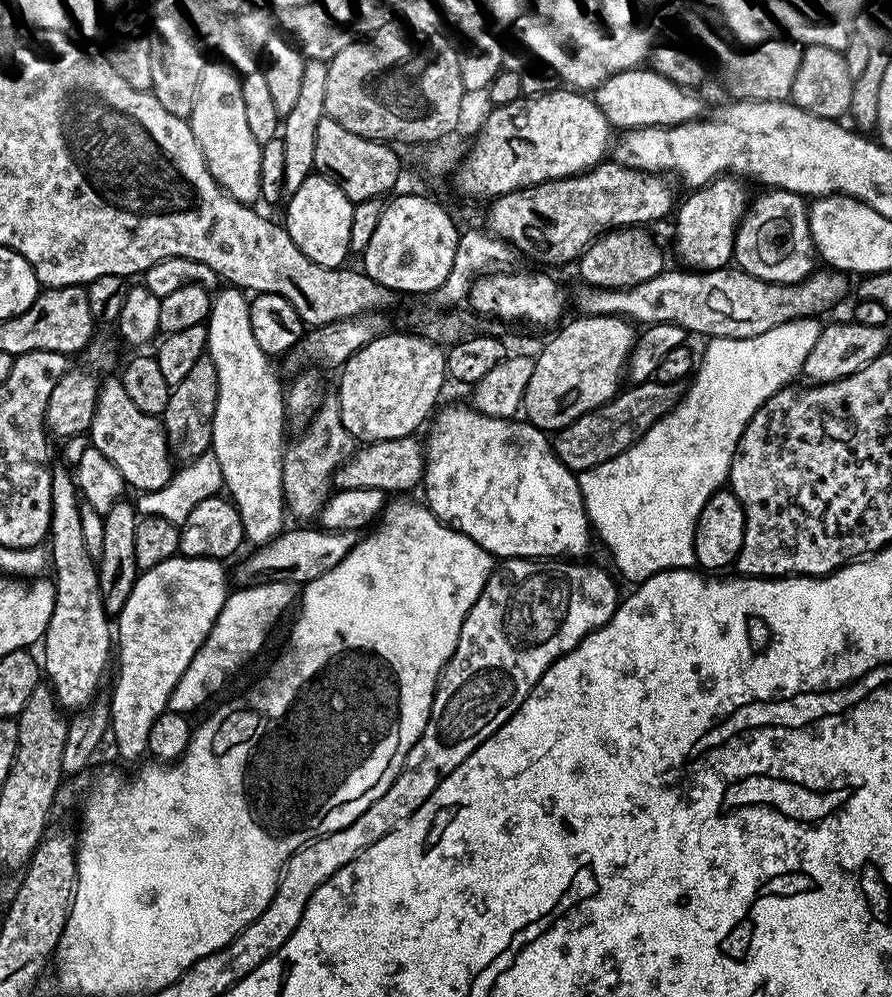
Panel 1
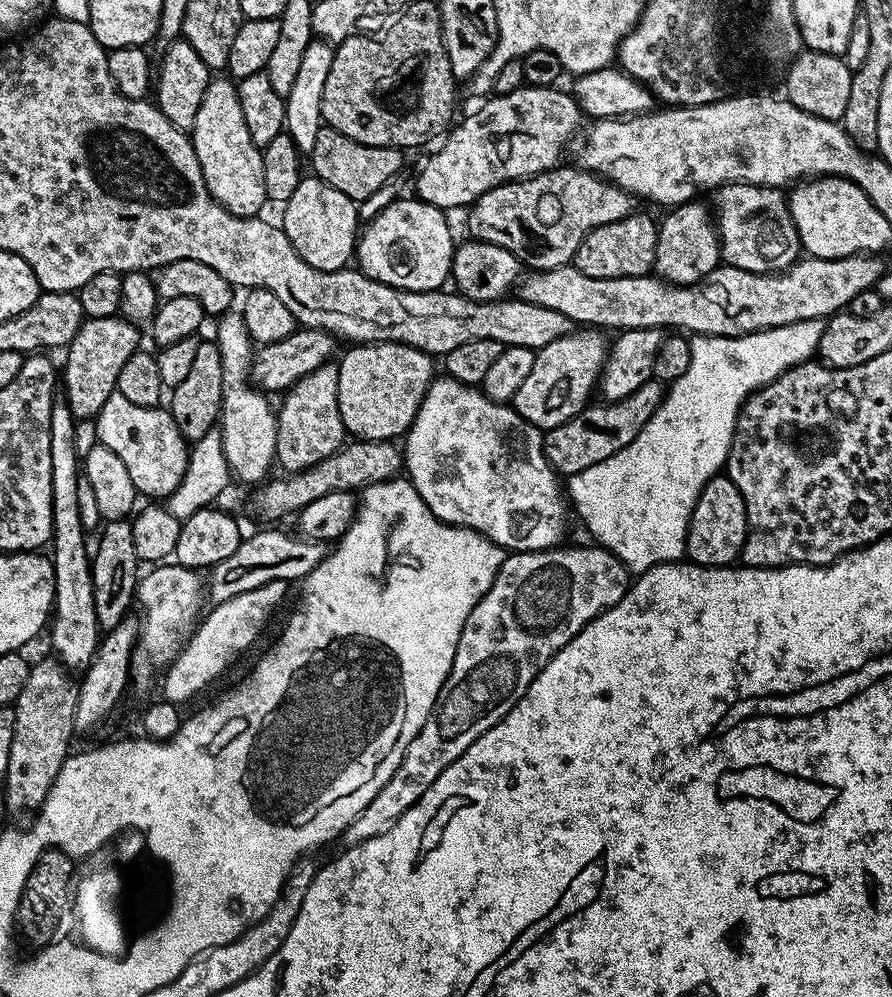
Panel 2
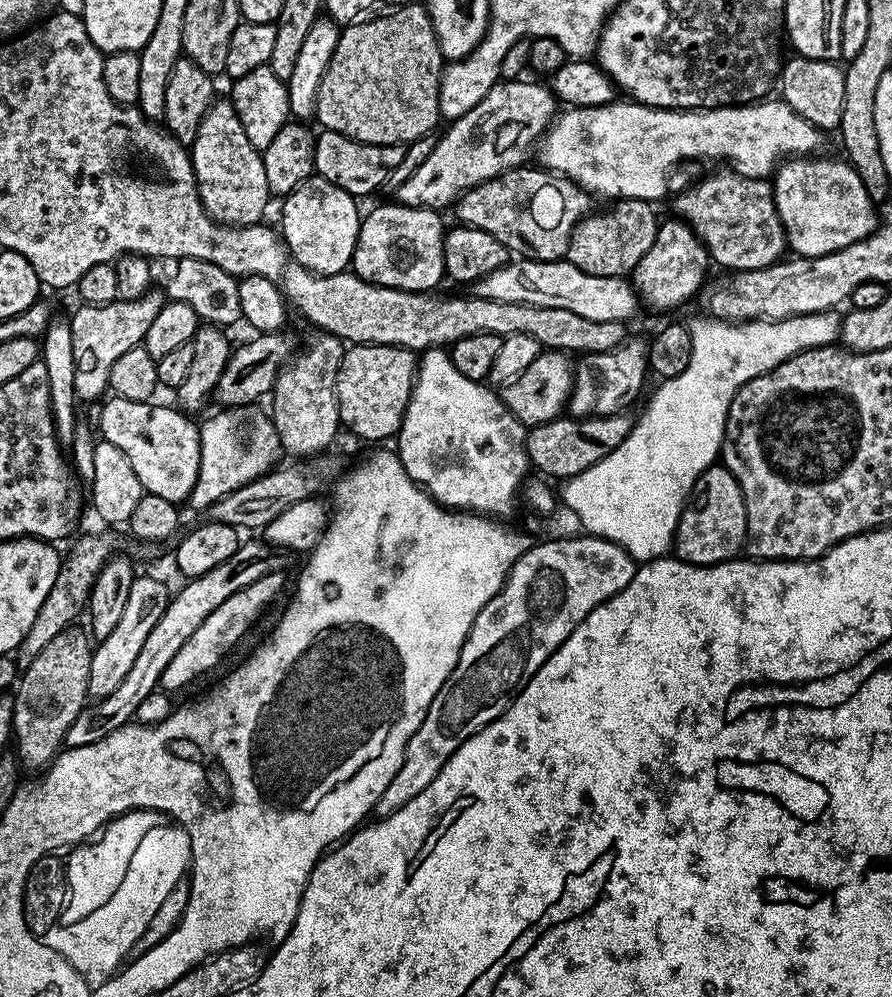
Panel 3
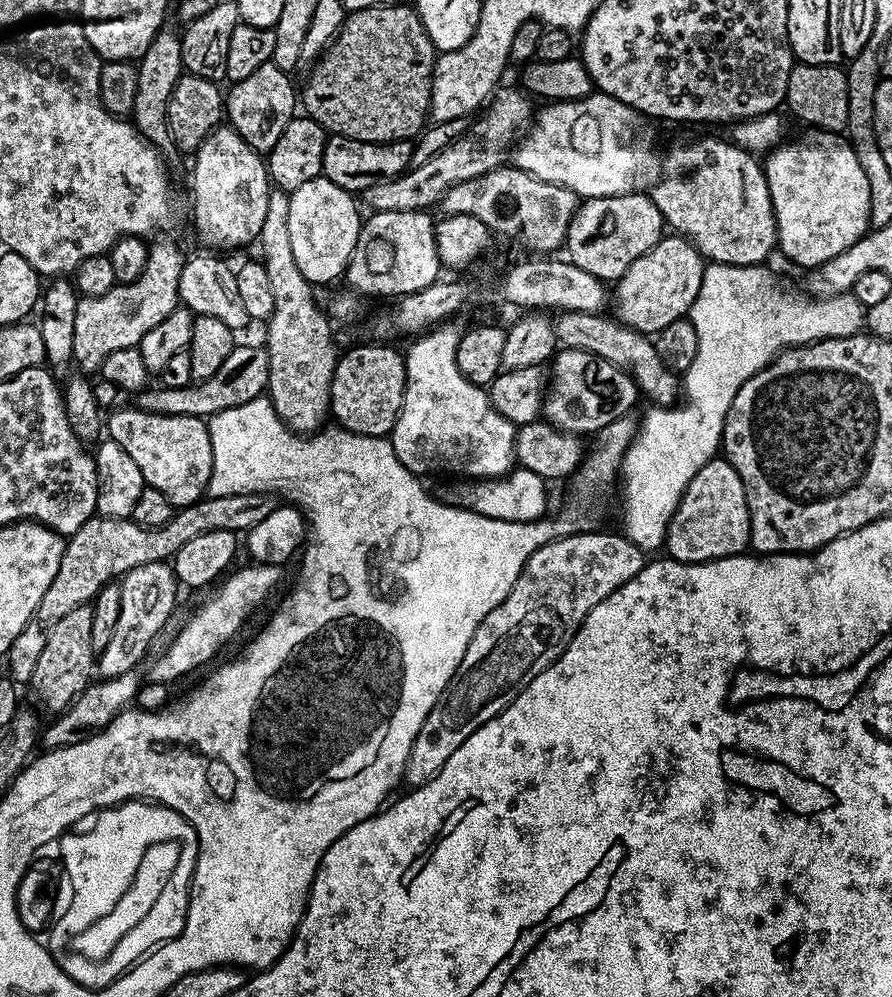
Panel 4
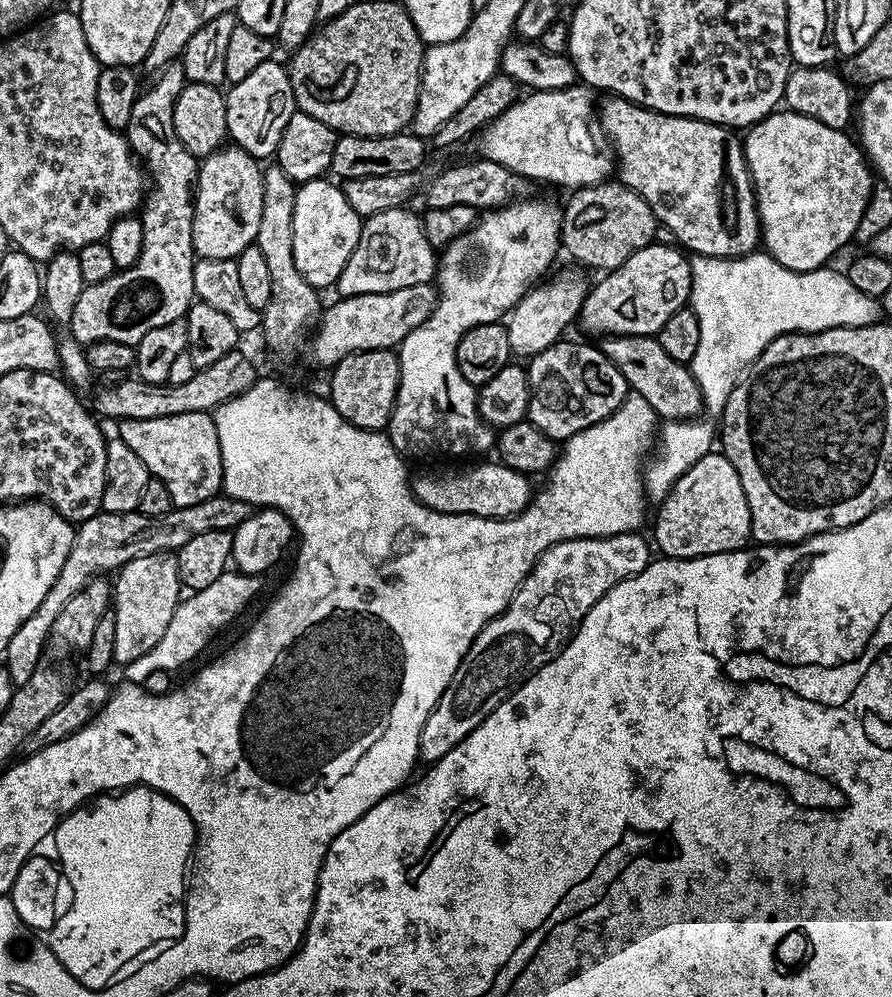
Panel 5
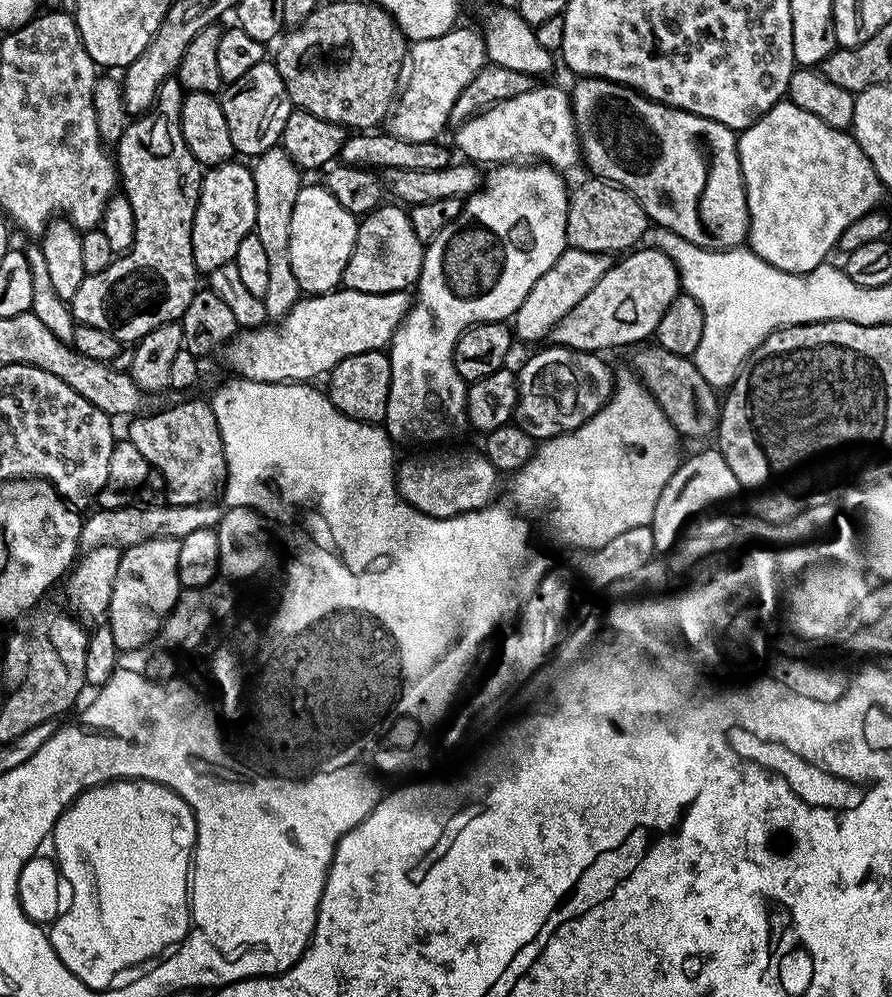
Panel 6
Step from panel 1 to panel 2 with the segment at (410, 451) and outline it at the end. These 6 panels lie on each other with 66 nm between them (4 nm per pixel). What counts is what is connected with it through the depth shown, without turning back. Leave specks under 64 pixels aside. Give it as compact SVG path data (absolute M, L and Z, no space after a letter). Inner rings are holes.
M353 439L345 443L330 458L324 458L314 466L301 472L280 474L280 477L269 479L255 489L256 492L248 500L248 508L264 522L280 522L283 516L299 514L303 508L310 506L318 498L335 492L351 492L369 488L371 484L397 479L404 465L403 451L391 440Z

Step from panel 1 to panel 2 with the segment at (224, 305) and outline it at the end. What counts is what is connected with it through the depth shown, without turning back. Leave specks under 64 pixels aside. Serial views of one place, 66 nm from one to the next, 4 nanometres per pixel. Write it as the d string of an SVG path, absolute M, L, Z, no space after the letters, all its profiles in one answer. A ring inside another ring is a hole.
M224 314L219 317L214 339L222 354L224 403L220 405L218 431L231 475L244 484L259 485L269 479L276 458L277 413L268 405L269 397L250 383L254 342L248 336L243 315Z

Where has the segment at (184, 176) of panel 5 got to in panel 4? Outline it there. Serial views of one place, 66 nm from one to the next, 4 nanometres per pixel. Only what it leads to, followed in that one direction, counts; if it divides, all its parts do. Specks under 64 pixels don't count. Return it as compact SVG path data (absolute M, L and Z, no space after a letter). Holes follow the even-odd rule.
M171 26L161 28L156 33L156 37L152 39L152 45L138 60L138 98L134 98L131 119L134 121L136 129L164 154L168 154L168 151L171 153L174 148L168 133L170 94L174 94L174 86L178 82L178 78L185 75L180 38L181 33L175 32ZM160 240L156 245L153 243L149 247L146 270L142 270L142 274L138 274L138 278L134 278L134 282L129 284L116 283L113 288L106 290L106 294L85 296L80 299L78 302L78 314L74 318L74 350L72 351L72 359L75 367L81 373L99 373L106 354L114 354L122 351L124 348L137 347L140 339L149 330L154 330L154 326L158 326L158 322L162 322L162 318L166 318L166 314L170 314L177 308L180 304L178 278L182 274L182 266L185 259L185 253L180 253L180 248L174 241Z

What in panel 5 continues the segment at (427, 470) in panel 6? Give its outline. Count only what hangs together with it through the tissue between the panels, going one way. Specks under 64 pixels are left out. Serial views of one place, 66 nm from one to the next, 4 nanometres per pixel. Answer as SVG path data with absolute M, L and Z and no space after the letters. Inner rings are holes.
M493 462L424 472L421 476L413 475L410 483L416 500L435 512L506 520L509 516L519 516L528 507L528 502L534 495L534 488L528 485L528 480L529 477L525 473L510 470L504 464Z

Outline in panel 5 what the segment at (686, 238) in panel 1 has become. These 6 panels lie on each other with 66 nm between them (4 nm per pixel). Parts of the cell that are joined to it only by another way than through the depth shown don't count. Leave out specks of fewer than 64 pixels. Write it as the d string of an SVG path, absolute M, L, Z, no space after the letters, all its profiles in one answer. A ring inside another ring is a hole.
M653 242L630 254L622 266L611 269L589 287L580 307L578 324L592 338L655 336L666 326L670 314L689 303L692 295L692 262L679 247Z

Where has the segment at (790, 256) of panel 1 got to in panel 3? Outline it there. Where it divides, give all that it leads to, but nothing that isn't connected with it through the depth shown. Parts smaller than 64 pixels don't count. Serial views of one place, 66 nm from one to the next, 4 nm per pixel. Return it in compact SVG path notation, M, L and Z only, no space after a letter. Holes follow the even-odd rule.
M731 170L716 172L705 180L688 188L676 200L675 215L696 231L698 239L704 243L713 265L721 264L732 272L749 272L759 268L769 268L785 255L786 237L784 223L776 212L776 203L772 197L772 186L767 179L755 180Z

